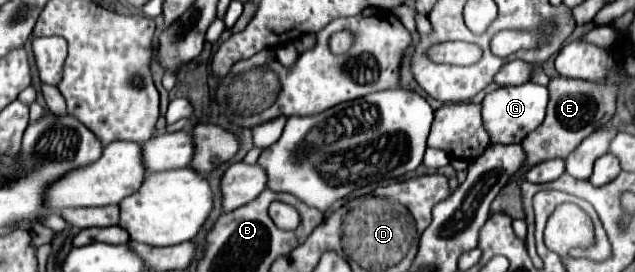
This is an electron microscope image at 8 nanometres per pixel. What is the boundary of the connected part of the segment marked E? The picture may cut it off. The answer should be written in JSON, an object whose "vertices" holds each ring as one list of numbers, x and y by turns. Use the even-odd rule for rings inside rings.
{"vertices":[[611,74,605,82,555,76,549,80,547,90,549,90,549,106,543,124,521,140,525,160,527,160,523,162,523,170,529,170,535,164,541,164,551,158,567,158,581,144,581,140,585,140,591,132,605,126,615,114,619,76]]}

